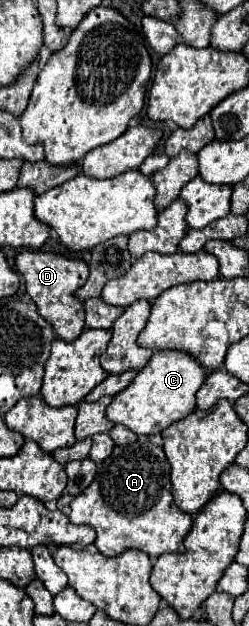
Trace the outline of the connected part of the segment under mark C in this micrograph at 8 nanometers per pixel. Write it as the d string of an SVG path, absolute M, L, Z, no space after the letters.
M154 352L150 362L136 374L132 384L112 398L110 406L106 408L106 416L114 424L122 424L138 436L160 434L170 424L186 418L196 410L196 392L202 386L204 378L206 374L202 366L196 366L196 362L192 362L192 356L188 356L186 352Z

